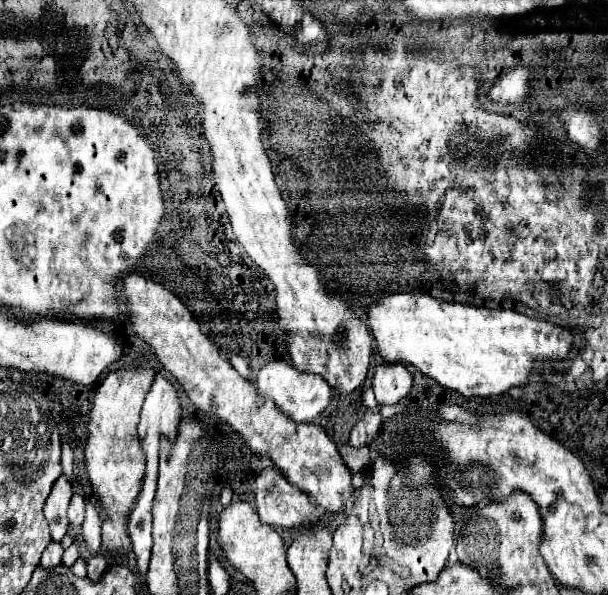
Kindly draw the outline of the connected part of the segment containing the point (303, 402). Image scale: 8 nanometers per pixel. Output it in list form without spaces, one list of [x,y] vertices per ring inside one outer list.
[[[272,360],[264,364],[254,382],[258,394],[264,400],[272,400],[284,414],[288,414],[294,422],[312,422],[320,412],[324,412],[332,400],[332,388],[318,374],[306,374],[296,370],[286,360]]]

